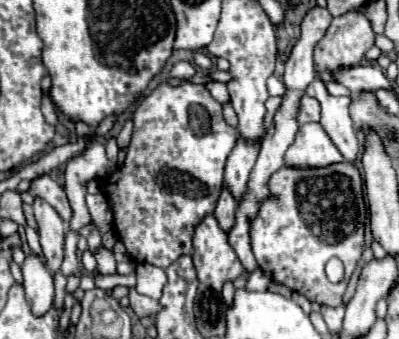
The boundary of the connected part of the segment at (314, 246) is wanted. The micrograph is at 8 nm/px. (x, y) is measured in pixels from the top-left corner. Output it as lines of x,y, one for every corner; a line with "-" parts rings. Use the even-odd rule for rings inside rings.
352,162
330,164
324,168
294,168
282,166
270,180
272,196
262,204
258,218
250,226
250,240
252,250
258,260
260,270
272,280
290,286
294,292
304,294
310,302
326,304
326,306
340,306
342,294
348,286
348,280
360,260
364,248
364,222
366,222
366,206
362,198
362,180
360,172
-
336,256
344,262
346,274
340,284
328,282
324,274
326,262

